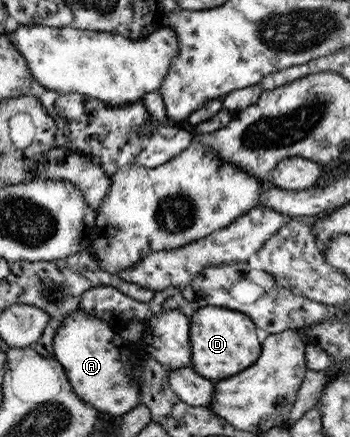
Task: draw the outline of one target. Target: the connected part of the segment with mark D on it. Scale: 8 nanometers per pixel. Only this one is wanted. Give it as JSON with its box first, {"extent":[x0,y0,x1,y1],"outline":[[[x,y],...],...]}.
{"extent":[188,306,260,381],"outline":[[[215,306],[199,307],[188,317],[190,365],[197,375],[212,381],[231,377],[247,369],[260,354],[254,323],[244,313]]]}

